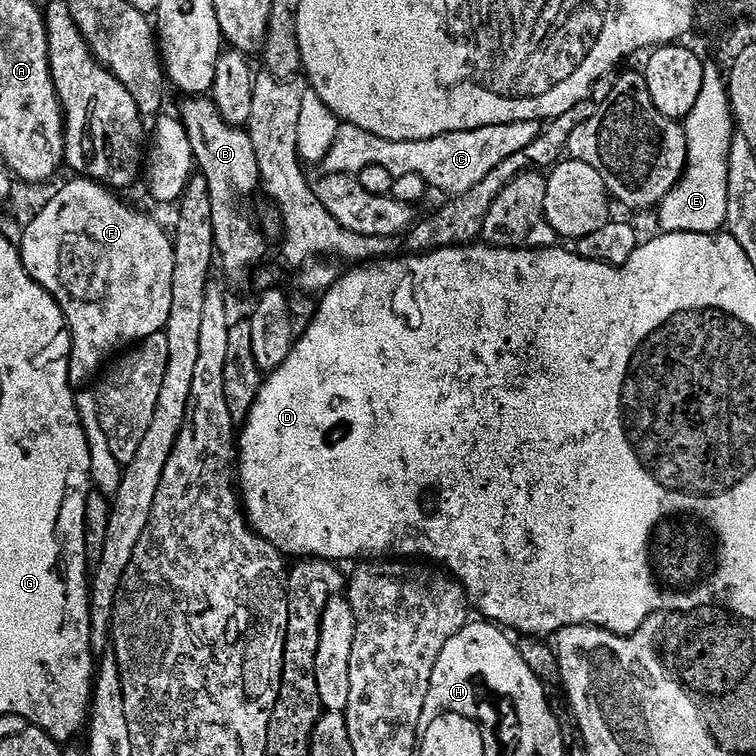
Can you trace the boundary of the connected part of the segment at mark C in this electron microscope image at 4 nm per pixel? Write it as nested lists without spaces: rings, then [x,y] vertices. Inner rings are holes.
[[[527,120],[482,126],[478,130],[465,132],[447,132],[438,138],[418,142],[394,142],[378,138],[353,124],[341,123],[334,138],[334,146],[330,146],[330,154],[325,158],[323,167],[359,170],[366,166],[382,166],[390,170],[393,178],[416,174],[433,189],[436,187],[440,192],[457,194],[477,186],[478,182],[486,178],[490,170],[494,170],[500,162],[506,161],[506,158],[519,152],[524,153],[526,148],[538,138],[541,129],[537,121]]]

